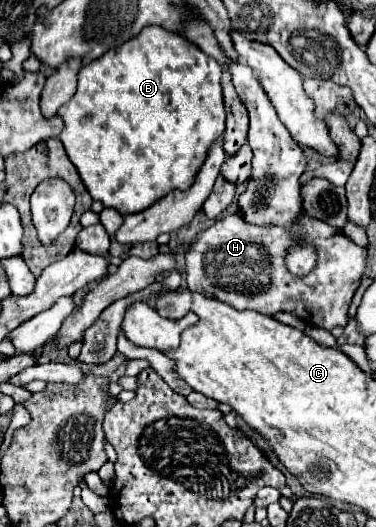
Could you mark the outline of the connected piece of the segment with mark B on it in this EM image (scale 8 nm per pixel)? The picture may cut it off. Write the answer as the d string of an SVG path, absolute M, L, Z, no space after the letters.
M146 26L140 36L124 42L122 46L116 48L116 52L110 50L104 56L100 56L98 60L92 60L90 64L84 64L82 70L78 72L78 90L76 90L76 94L70 98L70 102L66 102L58 110L58 114L64 120L64 130L60 132L60 140L66 148L66 154L70 158L70 162L76 166L88 194L92 196L92 200L100 200L104 204L104 208L114 208L120 214L136 214L136 212L152 206L152 202L164 198L172 190L188 190L194 184L196 174L198 174L200 166L204 164L204 160L208 156L208 148L212 146L212 142L220 140L222 134L224 134L226 112L224 112L220 76L222 76L222 68L214 58L206 56L196 44L192 44L184 36L168 32L162 26Z

